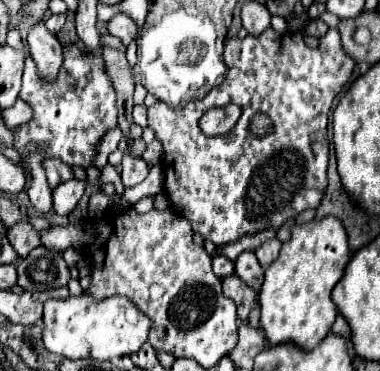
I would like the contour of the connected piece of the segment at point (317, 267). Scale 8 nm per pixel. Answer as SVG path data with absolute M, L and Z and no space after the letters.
M336 216L312 220L292 230L290 240L282 244L280 256L266 270L258 296L260 328L270 344L294 342L302 348L314 348L330 334L338 314L330 292L342 278L348 260L348 236Z

